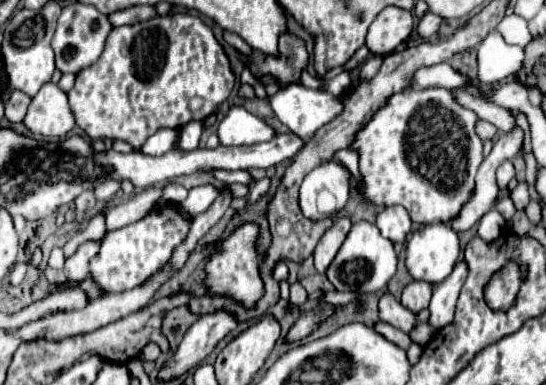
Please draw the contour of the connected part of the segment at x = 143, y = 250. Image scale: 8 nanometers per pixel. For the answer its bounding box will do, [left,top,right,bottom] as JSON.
[90,204,190,292]

